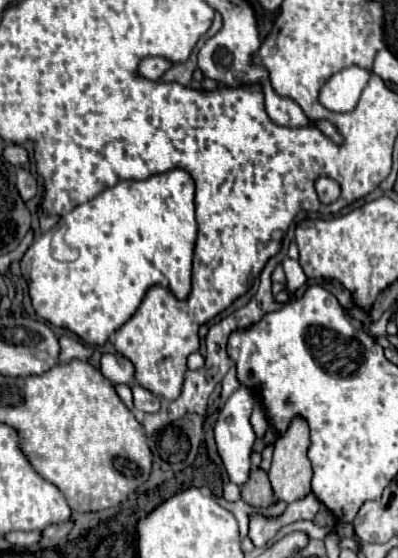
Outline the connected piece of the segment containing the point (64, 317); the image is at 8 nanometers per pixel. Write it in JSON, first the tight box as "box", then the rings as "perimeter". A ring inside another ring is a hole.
{"box":[21,168,197,346],"perimeter":[[[177,168],[155,174],[147,180],[119,182],[117,186],[103,190],[93,200],[75,207],[61,217],[52,230],[33,240],[33,244],[21,258],[21,274],[29,284],[29,296],[37,316],[57,328],[67,328],[75,332],[83,342],[91,346],[101,346],[135,314],[149,288],[159,284],[173,292],[175,298],[185,300],[191,294],[193,250],[197,240],[193,196],[193,178],[185,170]],[[57,229],[65,231],[66,245],[79,252],[79,258],[75,262],[59,262],[53,258],[51,243]]]}

